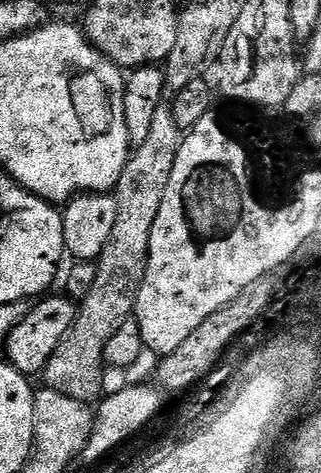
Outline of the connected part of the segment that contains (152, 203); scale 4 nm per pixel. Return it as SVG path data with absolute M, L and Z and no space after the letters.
M163 105L159 107L156 117L152 117L152 129L146 140L137 144L127 158L118 186L112 192L116 201L116 219L112 224L112 233L108 233L108 245L104 245L102 254L96 260L98 268L94 271L94 280L86 296L85 291L81 296L82 304L77 304L68 333L64 333L64 339L56 345L56 351L41 374L49 390L87 405L97 404L103 398L104 345L108 345L108 337L112 337L112 333L116 333L116 329L120 329L120 325L133 316L138 290L146 272L152 225L156 221L160 201L164 201L168 177L172 177L179 142L178 126L169 106Z

